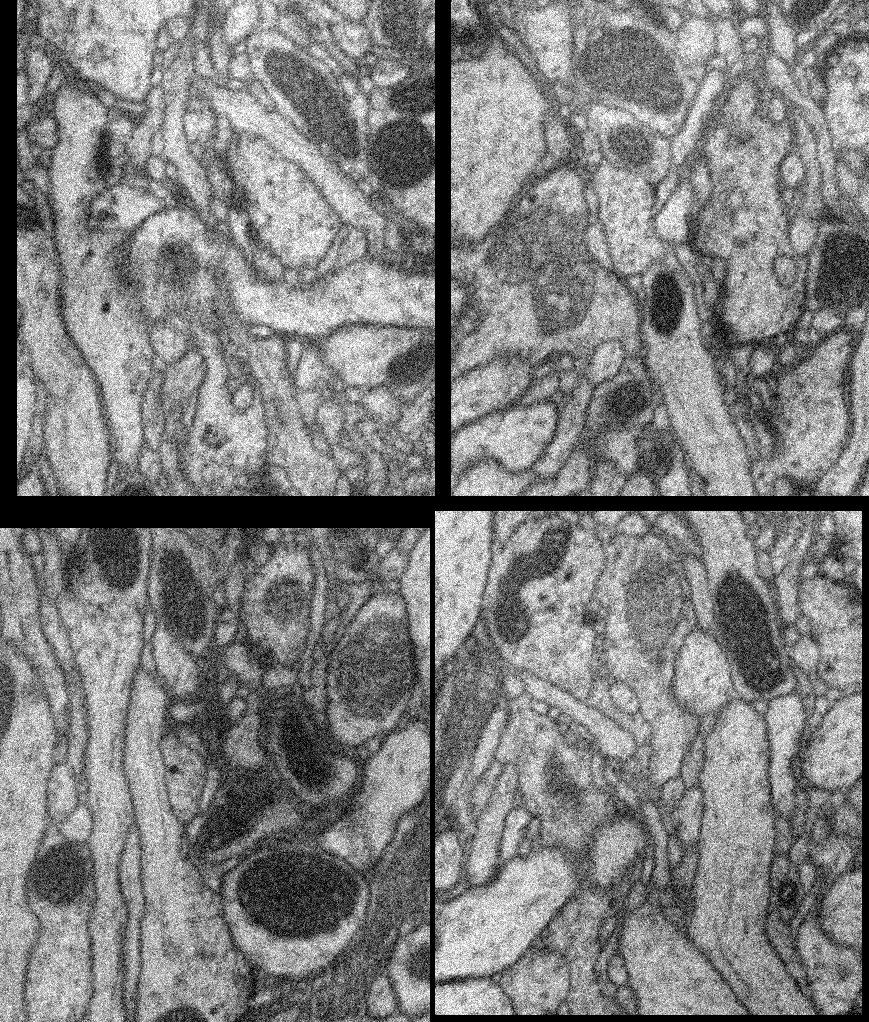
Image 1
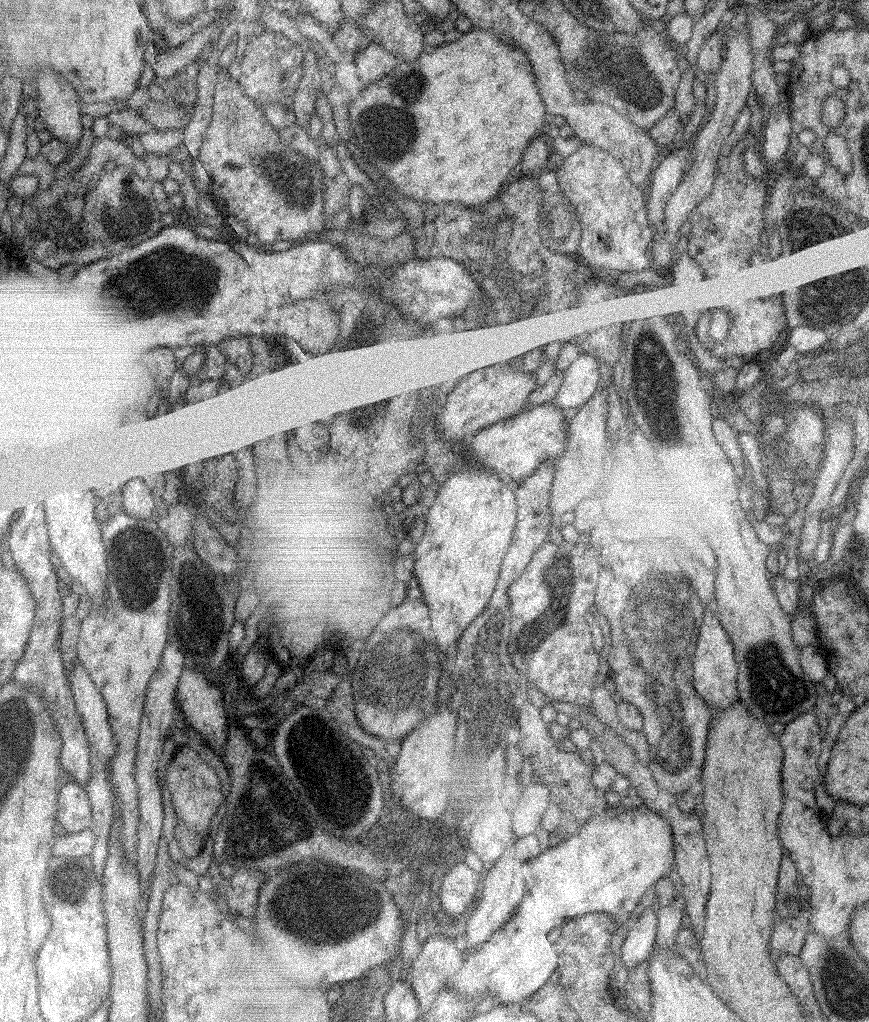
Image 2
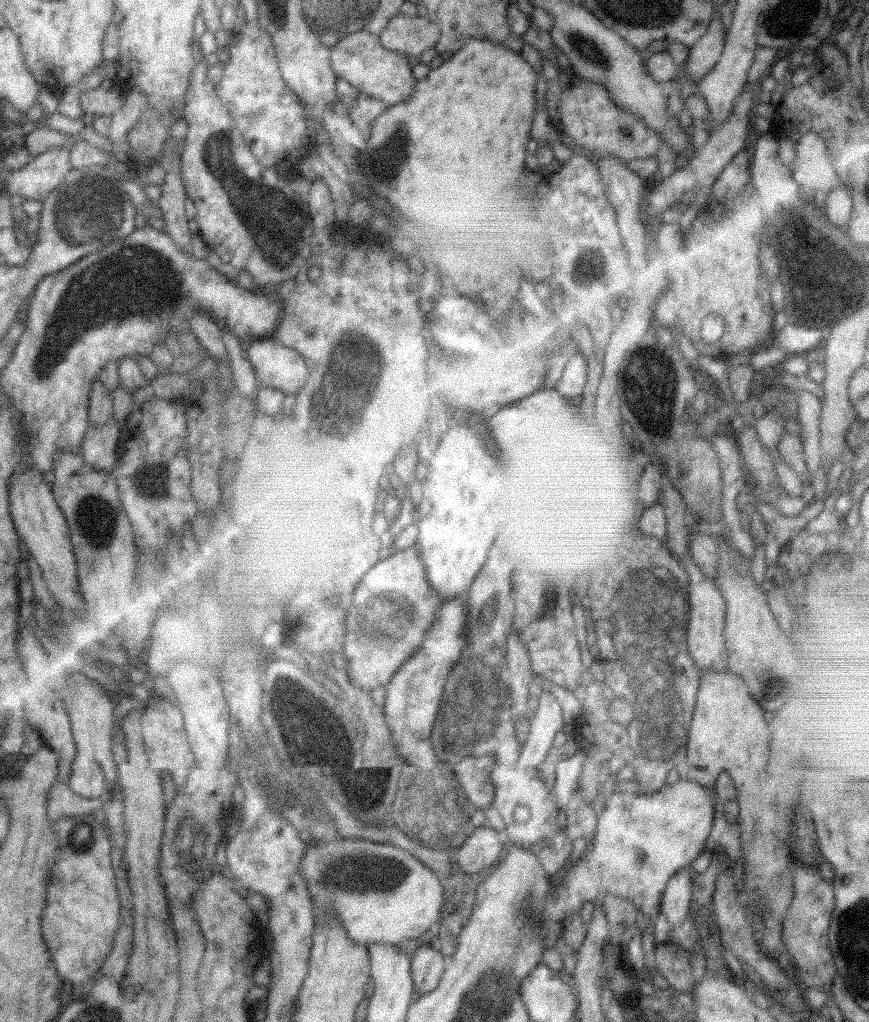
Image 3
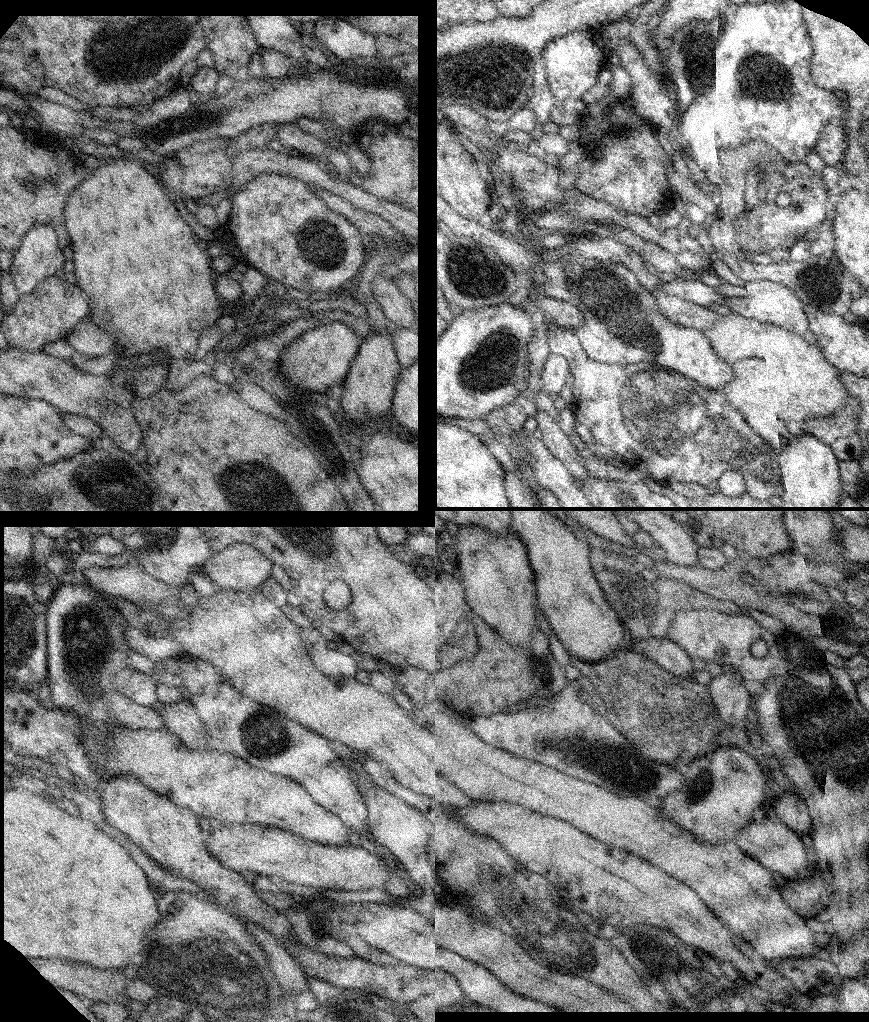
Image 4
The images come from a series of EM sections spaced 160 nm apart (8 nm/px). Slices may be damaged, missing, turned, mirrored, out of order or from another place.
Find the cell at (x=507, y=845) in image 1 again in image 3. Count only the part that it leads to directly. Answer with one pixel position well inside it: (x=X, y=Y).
(x=549, y=719)

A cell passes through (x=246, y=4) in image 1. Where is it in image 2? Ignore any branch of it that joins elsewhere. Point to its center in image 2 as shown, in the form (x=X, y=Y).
(x=169, y=64)

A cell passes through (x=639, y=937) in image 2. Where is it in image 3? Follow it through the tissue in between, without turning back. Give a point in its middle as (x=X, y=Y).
(x=677, y=898)

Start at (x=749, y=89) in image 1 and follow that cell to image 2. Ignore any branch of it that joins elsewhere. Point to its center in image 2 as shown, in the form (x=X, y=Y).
(x=729, y=225)

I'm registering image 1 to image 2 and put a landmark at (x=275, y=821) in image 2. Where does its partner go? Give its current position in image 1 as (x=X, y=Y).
(x=259, y=807)

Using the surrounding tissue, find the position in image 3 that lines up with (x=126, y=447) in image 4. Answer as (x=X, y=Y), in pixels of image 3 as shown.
(x=315, y=220)

